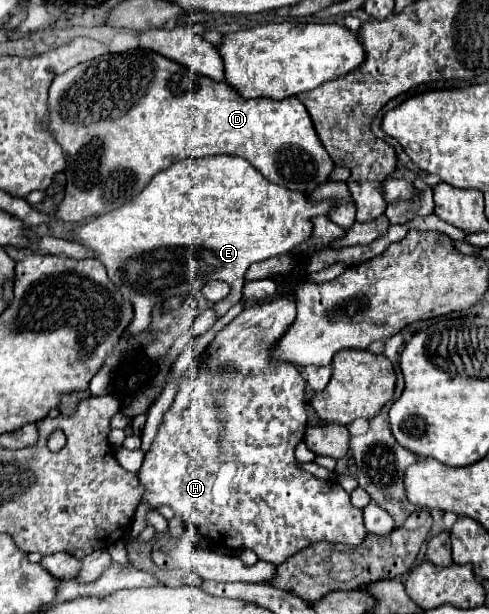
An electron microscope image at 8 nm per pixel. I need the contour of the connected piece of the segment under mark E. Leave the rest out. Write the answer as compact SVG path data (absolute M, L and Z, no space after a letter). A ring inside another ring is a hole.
M206 156L206 158L184 158L174 162L170 168L158 172L150 184L120 208L110 210L74 230L74 238L92 248L98 260L108 270L108 278L120 286L122 296L134 306L134 320L128 330L118 338L115 353L106 358L100 372L92 378L90 390L94 396L110 394L112 372L118 366L122 353L128 346L128 338L144 332L150 322L150 314L156 302L172 296L190 296L210 280L224 280L232 288L232 306L242 298L244 274L250 264L288 254L312 234L312 218L328 216L336 206L336 200L310 200L304 192L288 190L280 184L266 180L252 164L240 156Z

